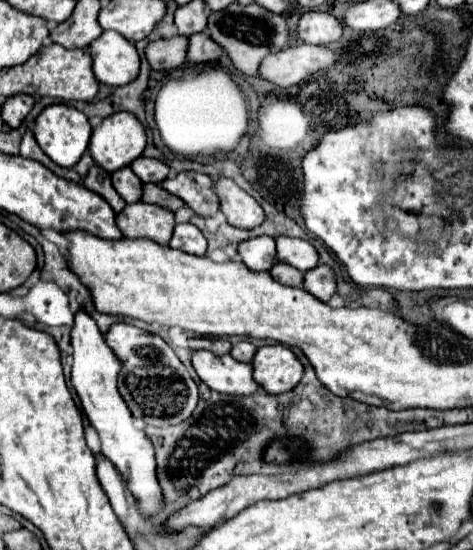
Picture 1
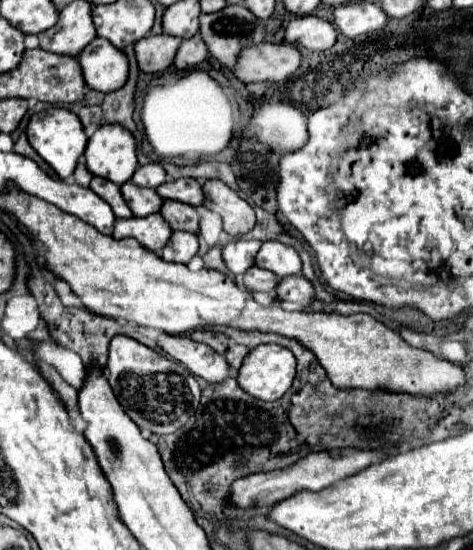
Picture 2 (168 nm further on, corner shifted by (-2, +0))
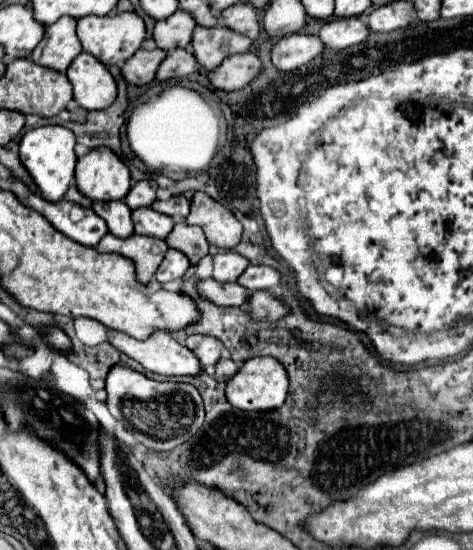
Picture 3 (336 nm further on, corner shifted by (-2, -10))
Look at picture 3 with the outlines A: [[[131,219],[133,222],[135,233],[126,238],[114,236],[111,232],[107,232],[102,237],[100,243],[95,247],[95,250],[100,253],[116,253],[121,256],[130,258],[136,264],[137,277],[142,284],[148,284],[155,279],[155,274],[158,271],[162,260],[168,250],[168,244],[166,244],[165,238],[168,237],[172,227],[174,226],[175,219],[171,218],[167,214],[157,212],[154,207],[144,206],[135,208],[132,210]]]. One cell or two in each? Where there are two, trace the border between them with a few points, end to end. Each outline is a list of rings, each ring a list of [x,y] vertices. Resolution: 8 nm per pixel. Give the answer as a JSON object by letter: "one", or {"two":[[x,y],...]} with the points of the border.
{"A":{"two":[[135,233],[154,235],[164,240]]}}

